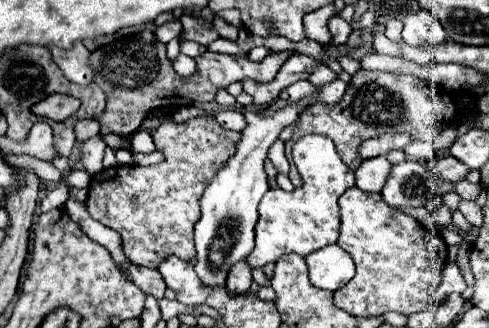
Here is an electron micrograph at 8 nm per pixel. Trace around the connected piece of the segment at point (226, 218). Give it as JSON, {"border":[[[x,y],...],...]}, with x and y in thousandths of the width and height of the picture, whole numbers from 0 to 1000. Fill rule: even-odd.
{"border":[[[687,238],[675,256],[650,262],[650,274],[638,293],[622,293],[609,311],[597,311],[581,329],[569,329],[552,354],[536,354],[524,341],[503,335],[503,390],[491,402],[491,433],[483,445],[479,476],[446,518],[446,530],[434,543],[434,555],[421,567],[413,604],[409,604],[409,640],[413,665],[405,671],[397,695],[397,738],[401,738],[401,835],[409,854],[425,872],[458,872],[462,866],[462,829],[474,805],[487,793],[499,793],[515,756],[519,756],[519,689],[528,677],[528,622],[536,598],[552,579],[548,573],[548,537],[540,524],[540,482],[548,470],[548,451],[569,427],[573,402],[601,378],[609,354],[634,329],[638,317],[663,317],[683,323],[699,305],[708,274],[708,250]],[[442,774],[454,780],[450,805],[442,799]]]}

